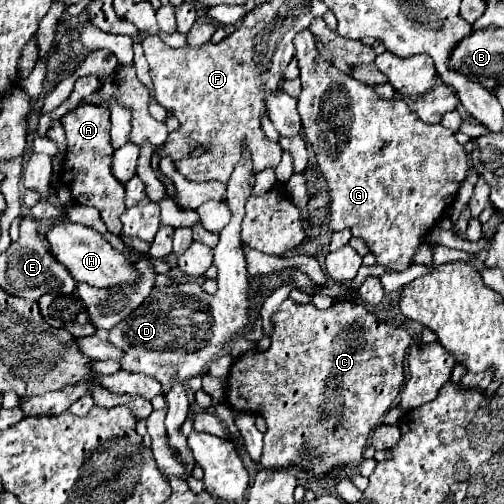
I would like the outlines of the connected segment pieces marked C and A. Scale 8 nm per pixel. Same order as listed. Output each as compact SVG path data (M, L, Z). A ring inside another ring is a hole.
M288 298L272 316L272 324L270 348L264 352L252 348L238 356L226 380L228 402L232 408L266 418L268 430L264 434L260 466L272 470L288 470L294 466L306 468L310 476L316 474L318 478L324 478L334 466L360 466L370 432L392 408L404 384L404 354L412 344L410 334L380 322L366 306L348 300L340 300L328 310L318 310L312 304L296 304ZM304 446L312 446L312 454L316 456L312 466L300 454Z
M84 104L74 108L62 118L62 126L66 130L68 148L62 164L62 178L70 184L72 198L82 206L94 206L100 210L100 216L112 234L122 232L120 216L126 210L124 206L124 184L118 182L110 172L110 162L114 148L110 146L110 112L108 108Z

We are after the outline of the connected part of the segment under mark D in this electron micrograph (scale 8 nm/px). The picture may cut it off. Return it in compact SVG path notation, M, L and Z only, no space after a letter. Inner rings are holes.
M246 152L226 184L228 192L224 200L232 212L232 218L220 232L220 242L214 248L214 264L218 266L218 292L206 294L200 284L172 284L154 288L148 300L122 322L118 322L108 334L110 344L124 352L120 368L158 378L162 382L164 394L166 388L172 386L174 376L184 382L198 376L198 372L202 374L206 364L214 362L230 344L230 340L234 340L234 336L242 334L248 328L252 280L246 270L240 224L246 214L246 200L252 196L254 174L256 172L250 168L250 152Z

